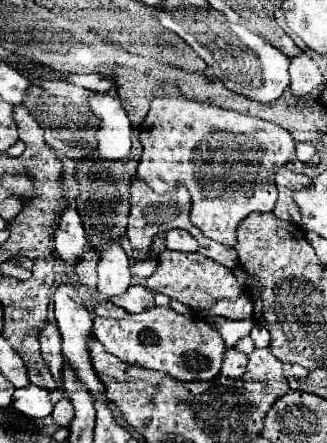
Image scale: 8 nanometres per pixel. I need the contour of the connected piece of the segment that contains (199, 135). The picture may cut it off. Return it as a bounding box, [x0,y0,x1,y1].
[138,84,296,246]

